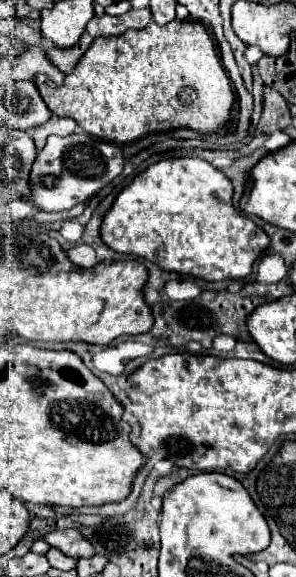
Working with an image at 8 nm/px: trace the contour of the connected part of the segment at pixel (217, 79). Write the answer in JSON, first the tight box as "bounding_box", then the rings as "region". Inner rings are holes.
{"bounding_box":[34,21,234,145],"region":[[[172,21],[168,25],[148,23],[146,29],[126,31],[116,37],[98,37],[78,61],[76,69],[66,75],[64,85],[56,87],[44,75],[34,81],[48,109],[58,117],[72,117],[88,135],[126,145],[148,133],[170,129],[194,129],[198,133],[214,133],[230,121],[234,93],[230,79],[208,31],[200,21]]]}

